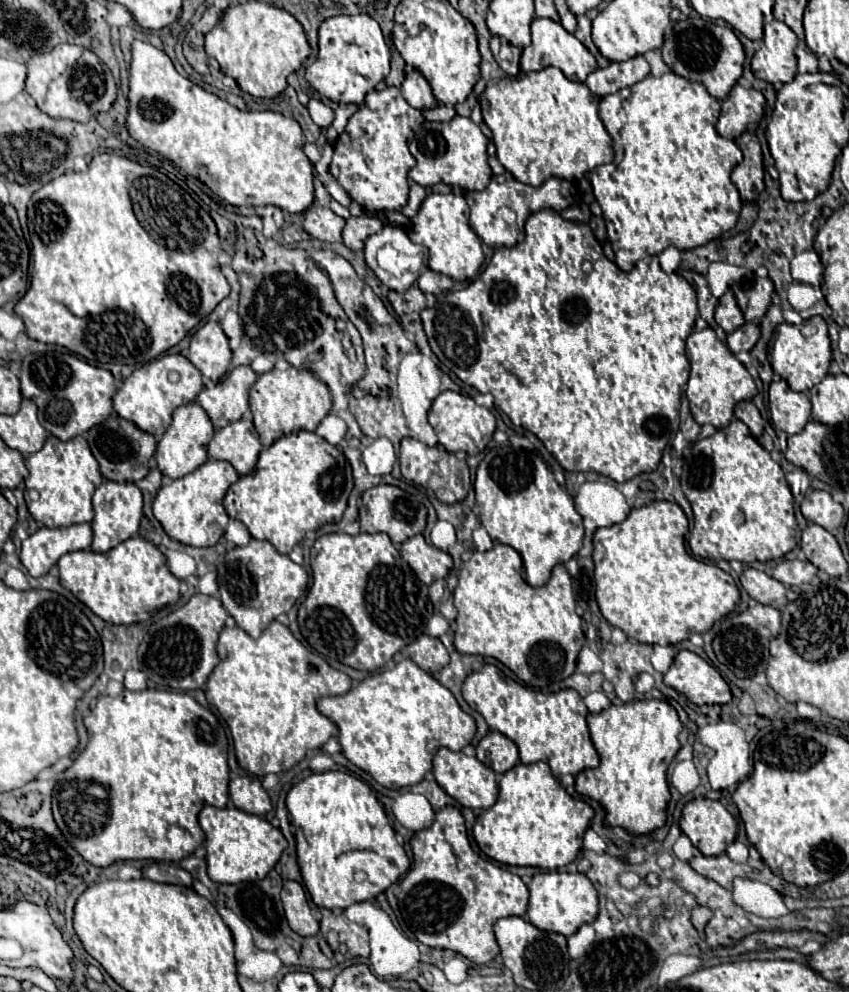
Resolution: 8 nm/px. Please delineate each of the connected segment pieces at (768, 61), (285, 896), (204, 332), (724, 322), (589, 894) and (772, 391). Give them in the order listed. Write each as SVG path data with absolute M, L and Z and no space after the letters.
M783 21L767 23L761 47L751 61L755 77L773 85L791 83L797 75L795 47L797 35Z
M285 881L281 891L281 901L289 927L299 935L315 935L319 931L319 921L313 917L307 903L305 891L299 881Z
M207 321L193 333L189 361L211 381L219 381L227 373L231 363L231 349L219 323Z
M727 291L719 303L717 303L717 309L715 309L715 321L719 323L719 327L725 331L725 333L731 333L735 331L737 327L741 327L745 323L745 317L733 297L731 291Z
M541 871L533 875L529 883L529 909L527 919L543 929L555 931L565 937L573 935L581 925L591 923L597 913L597 891L593 883L583 873L561 873L561 871Z
M777 379L769 387L769 411L775 429L795 435L811 419L811 401L805 393L791 391L787 381Z

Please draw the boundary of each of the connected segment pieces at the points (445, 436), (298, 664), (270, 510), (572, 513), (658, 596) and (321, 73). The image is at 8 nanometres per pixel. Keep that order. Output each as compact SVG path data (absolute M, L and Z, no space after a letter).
M443 391L433 401L433 405L429 409L429 423L435 429L439 443L449 453L463 451L467 455L477 455L491 441L493 431L495 431L495 417L485 407L477 405L471 397L455 393L455 391Z
M273 621L259 639L249 637L239 627L225 627L219 635L217 653L221 661L207 681L207 701L215 705L221 717L227 721L233 735L237 761L245 771L251 771L259 777L265 777L267 773L281 773L283 769L299 763L307 751L319 749L339 733L337 725L317 711L315 703L325 695L347 693L351 689L351 679L325 663L325 659L321 659L317 653L309 651L299 639L295 639L289 627Z
M297 431L261 451L255 469L227 489L223 507L231 519L245 523L255 539L265 539L287 555L307 531L341 521L351 489L351 465L343 453L315 433Z
M493 447L487 451L475 473L475 501L479 507L479 521L493 541L507 543L517 549L525 563L525 579L531 585L545 585L555 565L567 563L579 553L583 545L583 523L573 505L573 497L555 481L545 461L535 451L513 447Z
M653 501L641 509L631 509L629 517L623 521L623 523L617 523L617 525L611 525L611 527L603 527L603 529L597 529L595 531L595 537L593 537L593 563L595 563L595 595L597 595L597 603L599 603L599 609L601 609L601 615L607 619L609 625L613 627L619 627L629 639L635 639L639 643L649 643L649 645L675 645L683 639L689 639L693 633L705 633L713 627L713 623L721 617L725 617L727 613L733 611L733 607L737 605L739 601L739 589L733 581L733 577L729 573L725 573L723 569L715 567L715 565L707 565L707 563L701 563L697 559L693 559L687 551L685 551L685 537L687 533L687 517L683 513L683 509L677 505L677 503L669 503L669 501Z
M337 15L319 27L317 61L305 69L311 87L335 103L363 103L363 97L389 75L391 51L379 23L369 15Z

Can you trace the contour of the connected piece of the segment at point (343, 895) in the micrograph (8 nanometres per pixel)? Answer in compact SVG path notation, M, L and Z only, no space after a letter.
M347 773L309 775L289 791L287 809L295 827L301 875L319 907L347 909L353 903L375 899L411 865L371 789Z

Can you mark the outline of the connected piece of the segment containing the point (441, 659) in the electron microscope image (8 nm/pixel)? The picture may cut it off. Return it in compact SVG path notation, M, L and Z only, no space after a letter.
M421 635L411 645L403 647L401 655L405 659L411 659L413 663L417 663L427 673L437 673L449 663L449 653L443 647L443 643L439 639L427 637L427 635Z

